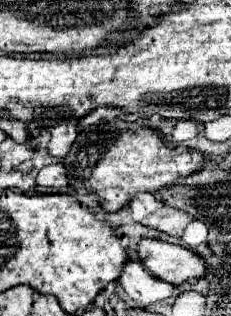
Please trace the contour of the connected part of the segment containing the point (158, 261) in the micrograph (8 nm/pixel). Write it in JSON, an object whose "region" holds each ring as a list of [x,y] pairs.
{"region":[[[141,239],[139,257],[157,279],[171,285],[181,285],[209,273],[209,265],[197,253],[159,239]]]}

